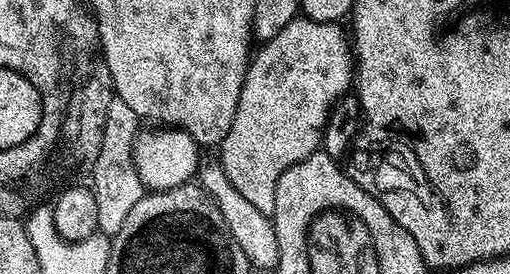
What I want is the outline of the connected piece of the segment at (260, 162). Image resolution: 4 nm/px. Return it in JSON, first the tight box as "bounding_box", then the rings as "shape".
{"bounding_box":[220,17,354,216],"shape":[[[297,17],[290,24],[285,25],[284,29],[276,34],[276,37],[272,37],[271,40],[263,42],[258,47],[260,48],[259,51],[257,48],[256,54],[251,58],[250,65],[246,69],[246,80],[240,89],[240,101],[236,105],[236,117],[232,121],[232,129],[228,129],[228,137],[224,137],[220,144],[220,150],[222,150],[220,162],[224,173],[228,173],[228,181],[232,181],[233,187],[254,208],[260,209],[260,213],[273,216],[274,210],[276,209],[276,185],[280,181],[280,177],[289,167],[296,165],[300,161],[304,161],[309,155],[314,154],[315,151],[322,147],[322,133],[326,126],[326,118],[330,115],[331,107],[345,96],[342,94],[346,90],[348,92],[351,90],[354,81],[354,53],[347,32],[345,30],[342,32],[340,28],[341,26],[338,23],[321,23],[320,21],[312,21],[305,17]]]}

